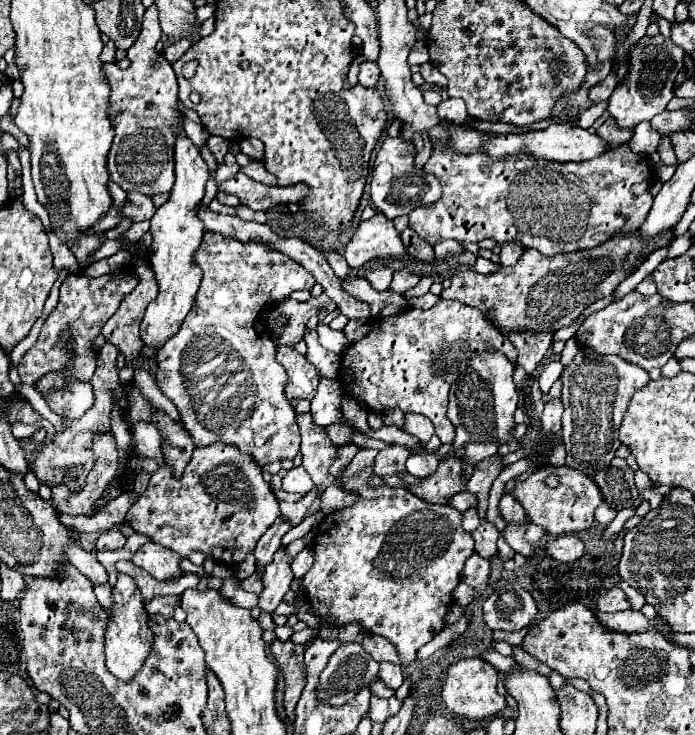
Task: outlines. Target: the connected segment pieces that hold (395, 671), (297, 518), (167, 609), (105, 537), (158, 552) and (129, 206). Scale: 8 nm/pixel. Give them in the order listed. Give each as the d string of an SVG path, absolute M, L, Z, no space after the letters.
M381 662L378 677L393 690L397 690L401 686L401 682L403 682L403 674L401 674L399 666L391 662Z
M314 487L297 503L290 504L287 502L280 502L279 505L281 514L287 517L293 526L296 526L303 520L306 511L315 502L316 498L317 489Z
M165 596L165 598L153 598L147 602L147 612L151 614L161 614L163 618L171 618L175 606L179 604L179 596Z
M107 530L99 536L97 540L97 550L117 550L117 548L123 548L125 544L125 536L117 530Z
M155 542L143 544L143 548L139 548L139 552L135 552L135 556L131 558L131 562L135 566L149 572L155 580L173 578L173 574L179 572L179 560L181 558L175 552L171 552L169 548L163 548Z
M127 192L127 202L121 208L121 218L129 218L131 222L143 222L151 220L155 214L155 206L149 196L143 196L141 192Z

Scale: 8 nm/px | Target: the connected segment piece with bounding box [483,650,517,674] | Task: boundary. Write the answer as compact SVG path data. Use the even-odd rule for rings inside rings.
M487 650L485 654L483 654L483 660L485 662L489 662L499 674L501 672L505 672L505 670L511 670L511 668L515 668L515 660L511 658L511 656L501 656L499 652L495 652L495 650Z

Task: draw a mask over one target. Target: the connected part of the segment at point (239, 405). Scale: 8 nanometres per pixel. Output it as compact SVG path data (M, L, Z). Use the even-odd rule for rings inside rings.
M215 232L203 234L203 244L195 252L195 264L203 270L201 286L195 296L195 310L189 312L189 320L183 322L167 346L159 350L157 386L177 406L181 422L193 436L197 448L213 442L233 444L243 454L251 454L259 466L275 460L293 460L299 452L301 434L295 410L285 398L287 374L275 360L277 342L261 318L267 316L271 302L281 302L289 298L291 292L310 290L315 278L299 262L263 242L241 242L233 236Z

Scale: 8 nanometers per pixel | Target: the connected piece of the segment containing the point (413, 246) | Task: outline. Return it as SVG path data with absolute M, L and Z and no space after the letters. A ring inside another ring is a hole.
M411 228L403 230L403 232L401 232L401 238L403 238L403 244L405 244L409 256L413 256L413 258L417 258L417 260L423 260L423 262L425 262L425 260L431 262L431 260L435 258L433 246L427 244L423 238L419 238L419 236L415 234L415 230L411 230Z

